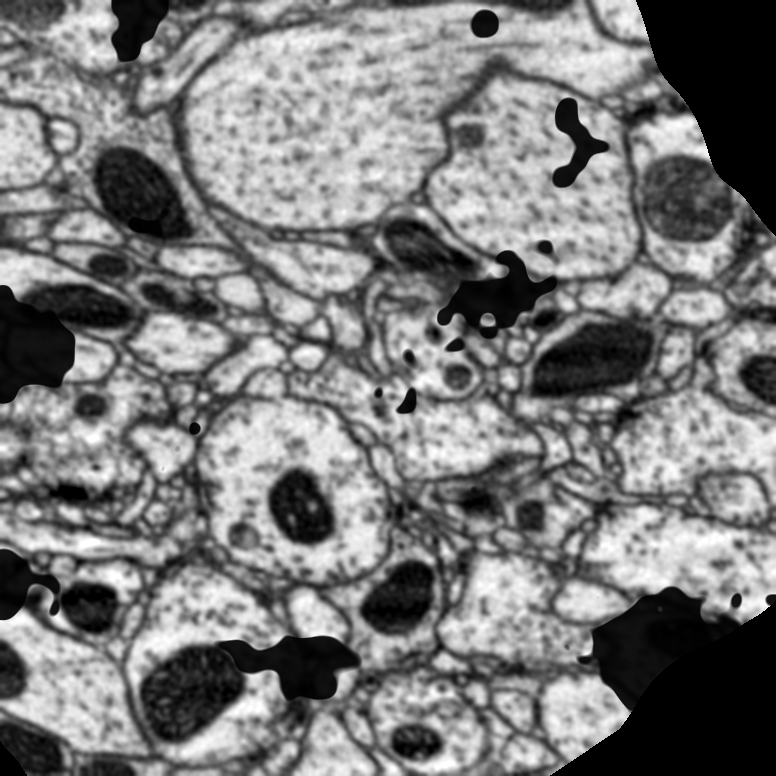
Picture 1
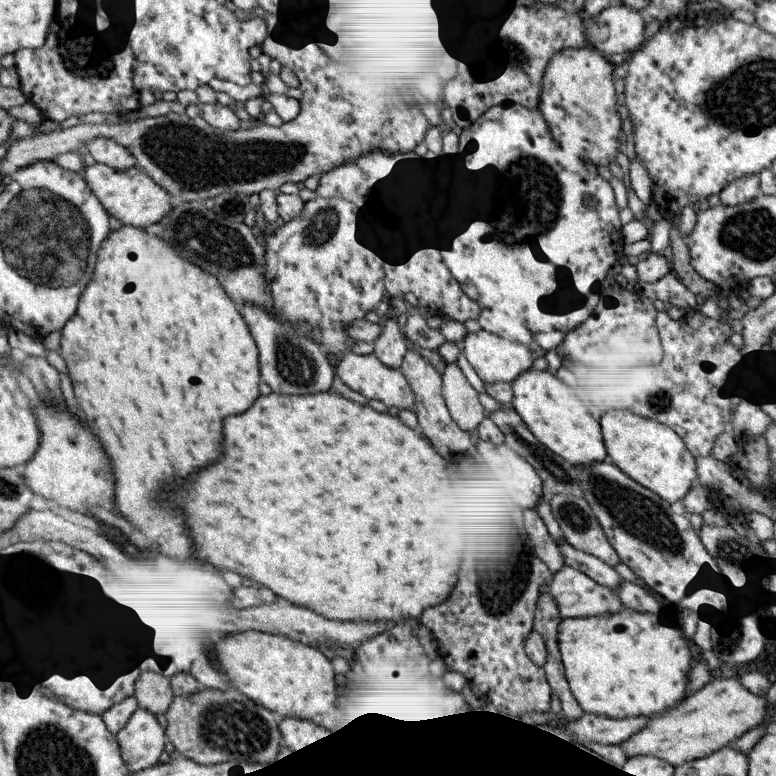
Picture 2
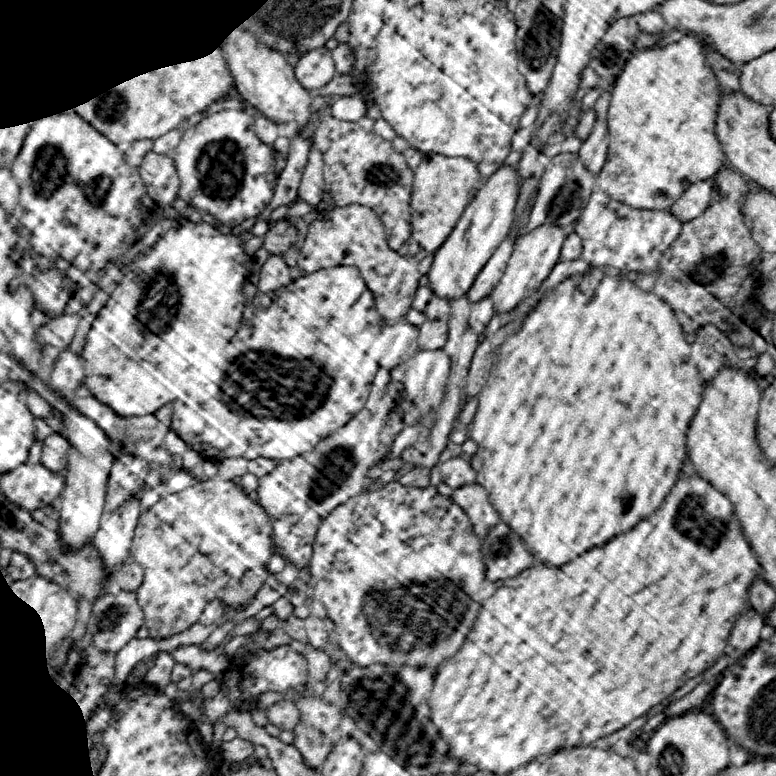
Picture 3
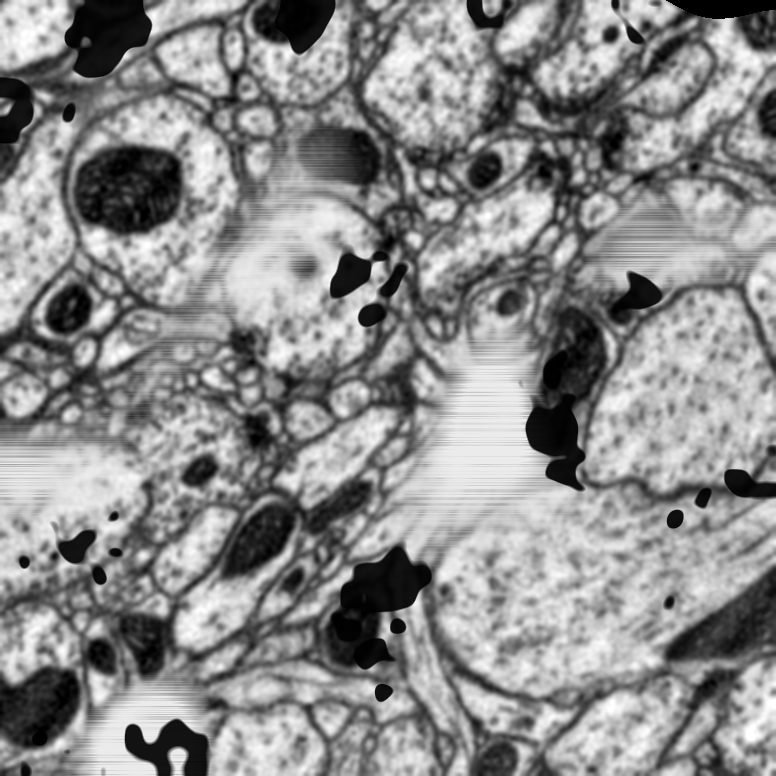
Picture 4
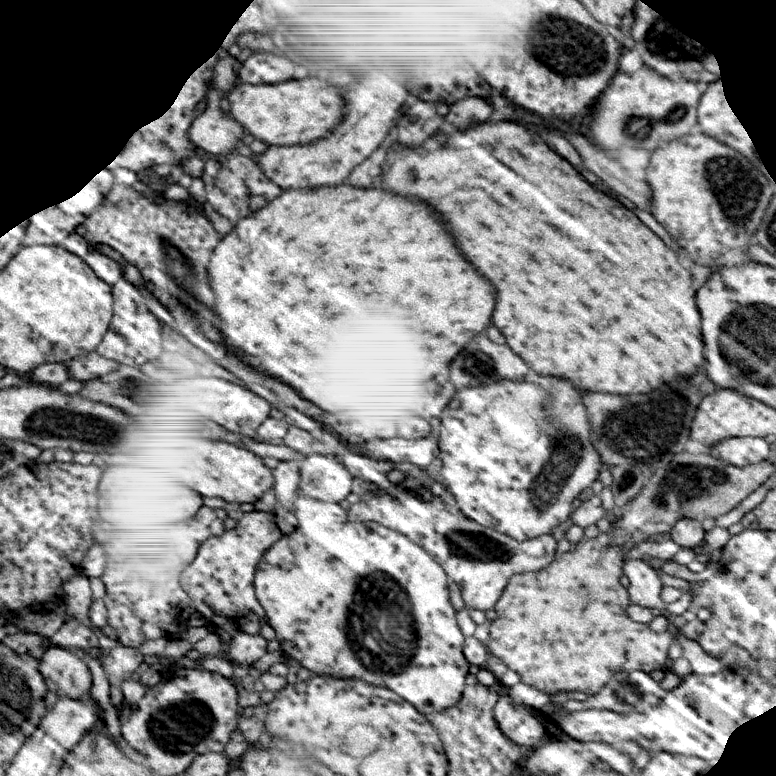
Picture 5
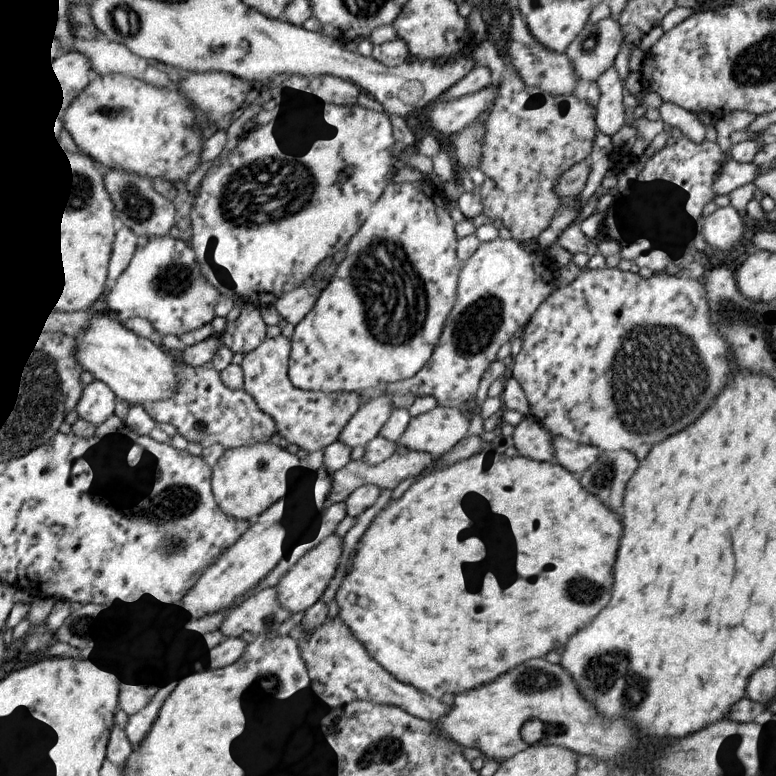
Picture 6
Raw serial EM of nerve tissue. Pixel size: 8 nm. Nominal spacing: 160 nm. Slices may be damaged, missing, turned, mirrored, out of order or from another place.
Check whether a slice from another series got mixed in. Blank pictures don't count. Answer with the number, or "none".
none

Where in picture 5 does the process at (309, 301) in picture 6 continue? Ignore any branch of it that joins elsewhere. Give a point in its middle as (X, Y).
(244, 649)

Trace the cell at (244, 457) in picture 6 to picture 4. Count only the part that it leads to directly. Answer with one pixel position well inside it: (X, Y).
(191, 555)

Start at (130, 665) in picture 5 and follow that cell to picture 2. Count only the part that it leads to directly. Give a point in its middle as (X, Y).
(758, 324)

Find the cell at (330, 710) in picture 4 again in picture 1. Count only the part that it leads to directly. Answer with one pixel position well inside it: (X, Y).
(63, 136)

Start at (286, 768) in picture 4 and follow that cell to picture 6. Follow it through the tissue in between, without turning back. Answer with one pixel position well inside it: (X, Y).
(227, 726)

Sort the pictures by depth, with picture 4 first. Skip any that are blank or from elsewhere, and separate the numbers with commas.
4, 1, 2, 5, 3, 6

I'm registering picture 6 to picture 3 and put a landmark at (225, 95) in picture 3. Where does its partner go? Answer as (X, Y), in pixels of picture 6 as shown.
(95, 300)

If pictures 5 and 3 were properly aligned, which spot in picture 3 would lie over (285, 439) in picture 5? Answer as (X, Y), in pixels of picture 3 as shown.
(467, 337)

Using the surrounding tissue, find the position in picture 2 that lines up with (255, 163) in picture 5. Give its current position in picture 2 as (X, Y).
(364, 667)

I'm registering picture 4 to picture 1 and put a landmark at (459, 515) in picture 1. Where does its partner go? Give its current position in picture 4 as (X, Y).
(439, 189)

